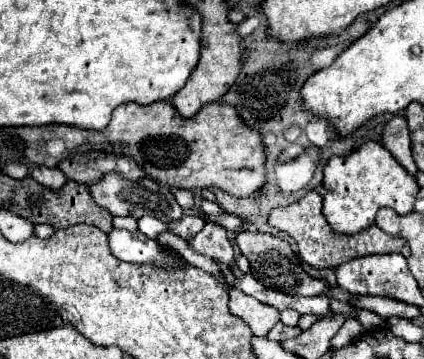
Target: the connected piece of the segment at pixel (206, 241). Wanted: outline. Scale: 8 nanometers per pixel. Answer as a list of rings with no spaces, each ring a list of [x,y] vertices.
[[[207,222],[199,234],[191,236],[185,242],[193,252],[199,252],[199,254],[211,258],[213,262],[225,264],[229,270],[235,268],[235,248],[223,226]]]

